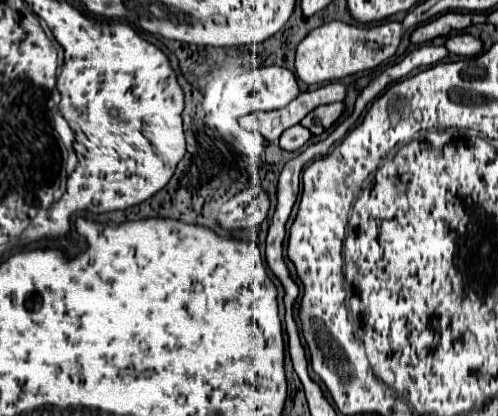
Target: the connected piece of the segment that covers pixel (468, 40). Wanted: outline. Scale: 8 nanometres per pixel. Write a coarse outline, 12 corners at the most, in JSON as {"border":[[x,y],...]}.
{"border":[[456,34],[446,48],[458,56],[482,52],[482,40],[472,34]]}

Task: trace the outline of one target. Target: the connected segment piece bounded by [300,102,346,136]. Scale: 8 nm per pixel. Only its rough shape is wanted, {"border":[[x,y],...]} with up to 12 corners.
{"border":[[344,102],[312,110],[300,124],[320,136],[342,116]]}

